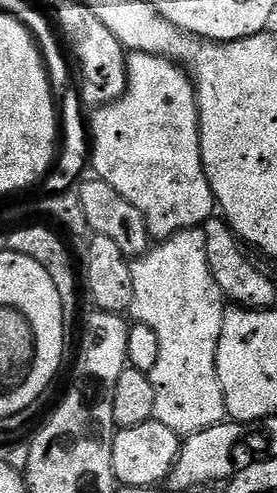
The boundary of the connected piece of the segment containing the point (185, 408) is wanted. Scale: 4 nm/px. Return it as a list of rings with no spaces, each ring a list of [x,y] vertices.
[[[204,227],[176,232],[169,239],[154,243],[149,251],[136,257],[131,263],[131,286],[135,291],[128,315],[138,324],[151,326],[159,338],[159,362],[155,362],[155,366],[148,372],[151,386],[155,386],[153,419],[181,438],[222,423],[226,419],[227,409],[217,377],[217,347],[227,301],[221,295],[207,262]]]

